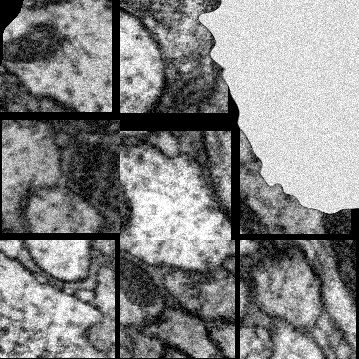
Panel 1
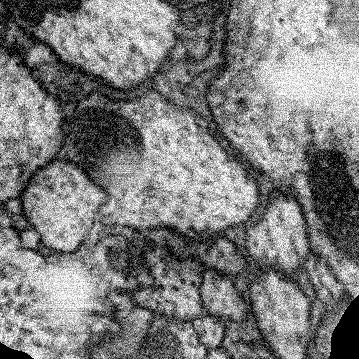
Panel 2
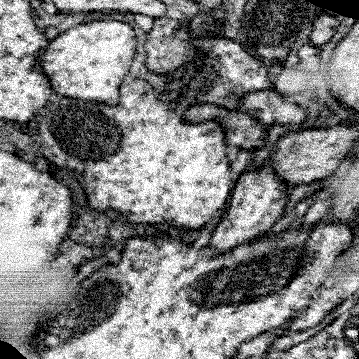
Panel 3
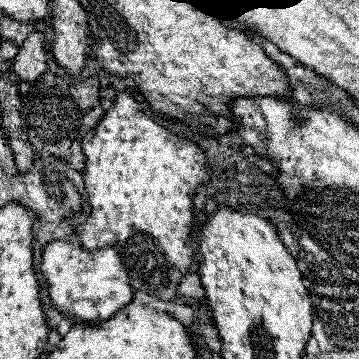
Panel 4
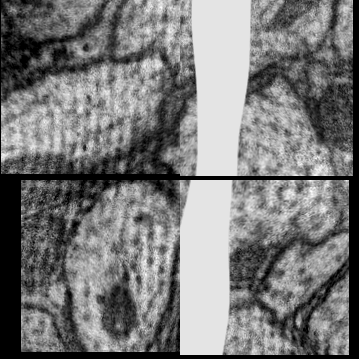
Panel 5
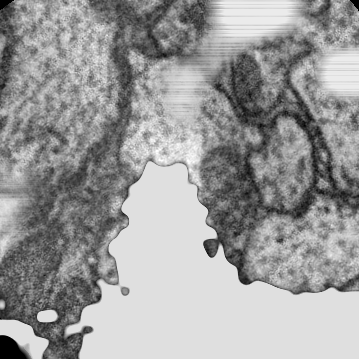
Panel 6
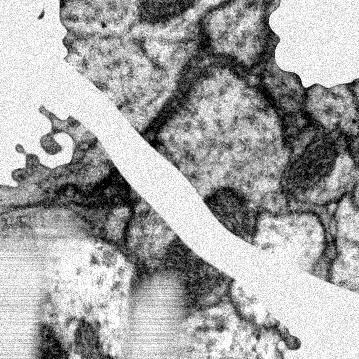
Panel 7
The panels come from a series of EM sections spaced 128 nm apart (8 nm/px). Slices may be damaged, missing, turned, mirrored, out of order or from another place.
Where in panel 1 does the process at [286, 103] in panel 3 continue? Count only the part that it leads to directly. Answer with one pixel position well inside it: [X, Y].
[247, 346]

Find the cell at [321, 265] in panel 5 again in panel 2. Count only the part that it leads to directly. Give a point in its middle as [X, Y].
[59, 203]

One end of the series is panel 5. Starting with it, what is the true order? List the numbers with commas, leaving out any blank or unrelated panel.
5, 4, 6, 1, 7, 2, 3

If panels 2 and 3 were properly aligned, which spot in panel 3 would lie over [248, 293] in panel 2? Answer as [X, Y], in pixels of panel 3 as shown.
[304, 129]

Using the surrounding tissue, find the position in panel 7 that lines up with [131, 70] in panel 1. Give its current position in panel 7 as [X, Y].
[88, 252]

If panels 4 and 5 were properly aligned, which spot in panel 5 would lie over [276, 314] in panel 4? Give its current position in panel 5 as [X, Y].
[98, 286]

